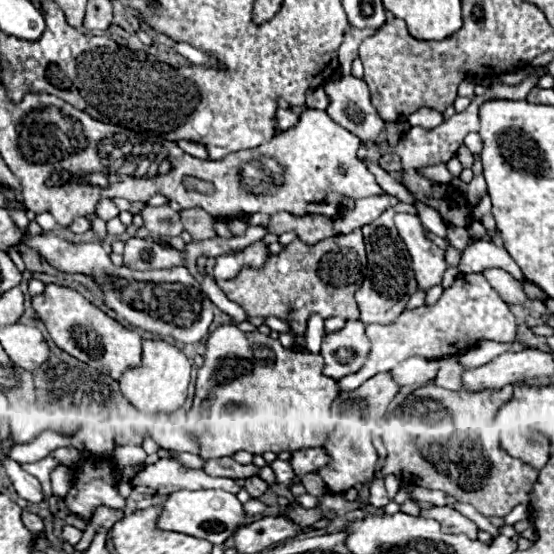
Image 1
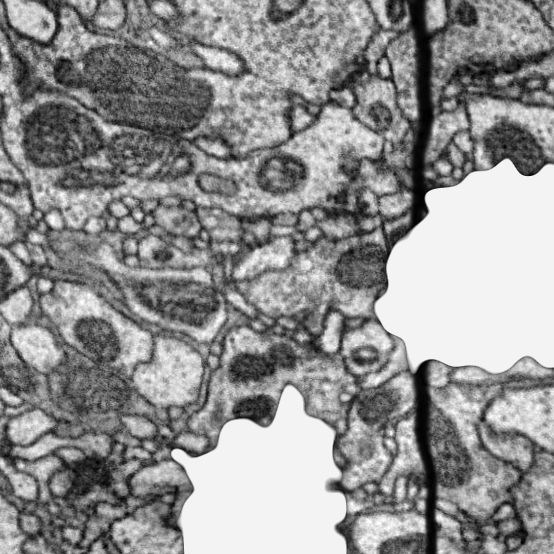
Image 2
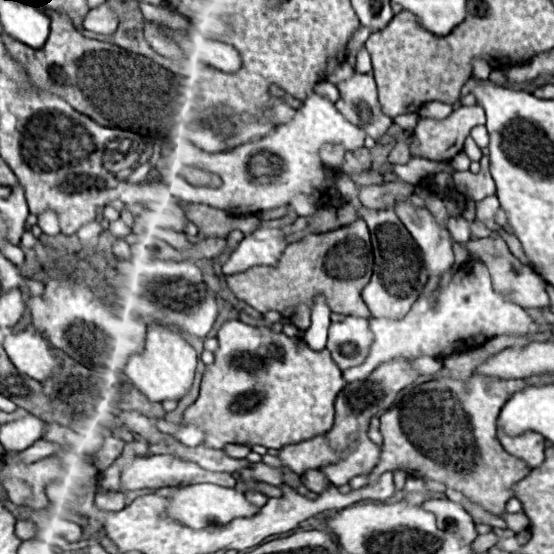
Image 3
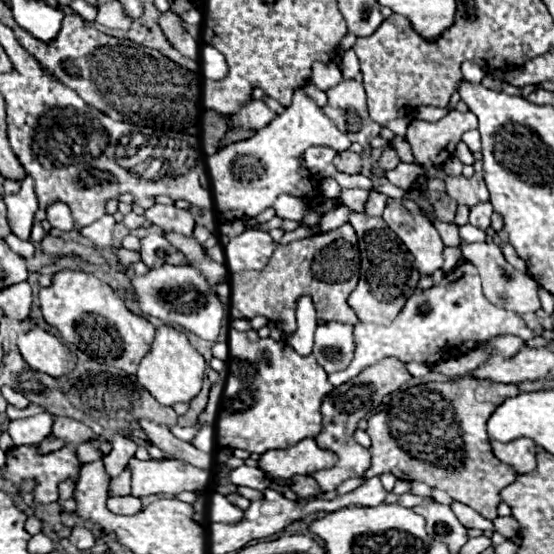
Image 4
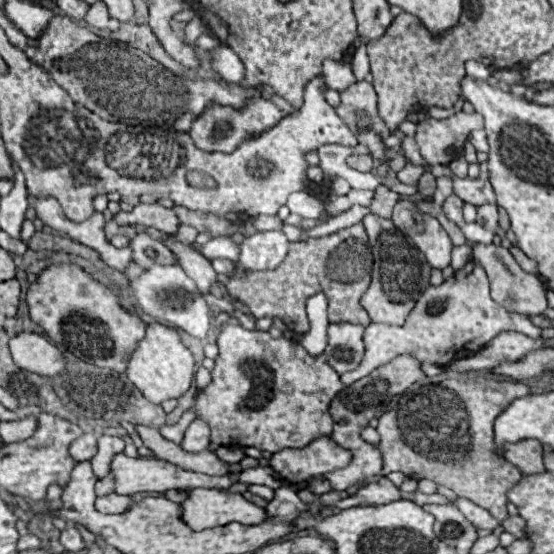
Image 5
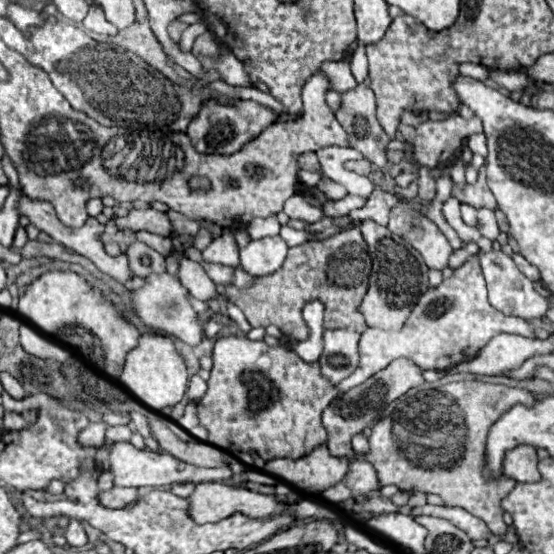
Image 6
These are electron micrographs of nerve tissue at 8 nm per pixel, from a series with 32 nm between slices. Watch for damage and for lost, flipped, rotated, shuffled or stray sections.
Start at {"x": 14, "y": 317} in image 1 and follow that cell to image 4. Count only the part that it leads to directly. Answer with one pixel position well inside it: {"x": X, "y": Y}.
{"x": 16, "y": 299}

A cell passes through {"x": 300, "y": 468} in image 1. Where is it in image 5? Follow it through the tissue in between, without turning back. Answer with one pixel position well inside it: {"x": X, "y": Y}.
{"x": 293, "y": 466}

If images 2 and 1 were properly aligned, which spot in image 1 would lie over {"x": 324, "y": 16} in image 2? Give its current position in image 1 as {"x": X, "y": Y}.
{"x": 302, "y": 16}

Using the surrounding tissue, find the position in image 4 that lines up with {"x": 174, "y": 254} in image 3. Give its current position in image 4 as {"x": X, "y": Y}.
{"x": 184, "y": 259}

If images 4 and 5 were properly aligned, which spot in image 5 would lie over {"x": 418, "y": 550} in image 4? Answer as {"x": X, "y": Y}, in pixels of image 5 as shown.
{"x": 427, "y": 550}

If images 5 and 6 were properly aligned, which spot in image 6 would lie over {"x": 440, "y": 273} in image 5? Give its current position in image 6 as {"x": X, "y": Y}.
{"x": 437, "y": 278}

